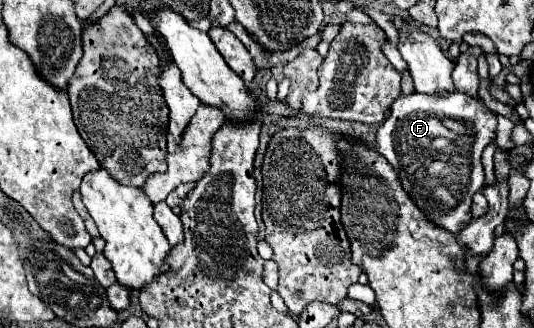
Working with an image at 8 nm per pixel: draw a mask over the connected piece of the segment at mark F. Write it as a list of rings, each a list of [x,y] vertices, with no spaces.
[[[454,91],[450,97],[402,95],[380,125],[378,153],[396,169],[404,191],[436,227],[458,235],[470,221],[472,195],[484,187],[482,151],[496,137],[496,115],[480,99]]]

